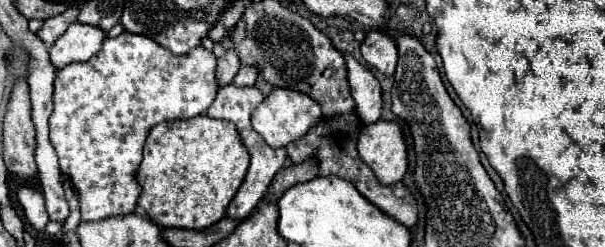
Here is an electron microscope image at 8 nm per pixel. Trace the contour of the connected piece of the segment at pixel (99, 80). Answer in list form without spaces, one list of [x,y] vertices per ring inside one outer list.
[[[125,31],[115,39],[107,37],[101,51],[87,63],[67,65],[65,69],[57,71],[53,93],[55,107],[49,117],[49,137],[57,151],[61,173],[71,179],[79,193],[81,221],[103,221],[109,217],[133,213],[139,199],[139,185],[135,183],[133,173],[141,163],[149,129],[163,121],[193,119],[205,113],[219,91],[215,67],[217,59],[213,51],[207,51],[203,45],[183,57],[175,57],[155,39]]]

